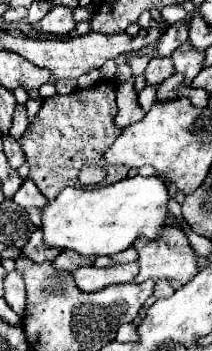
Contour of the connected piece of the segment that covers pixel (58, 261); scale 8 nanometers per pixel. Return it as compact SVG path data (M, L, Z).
M62 251L54 261L52 265L58 269L58 271L68 271L72 273L76 267L82 267L82 265L92 265L94 257L84 257L80 253L72 253L72 251Z

